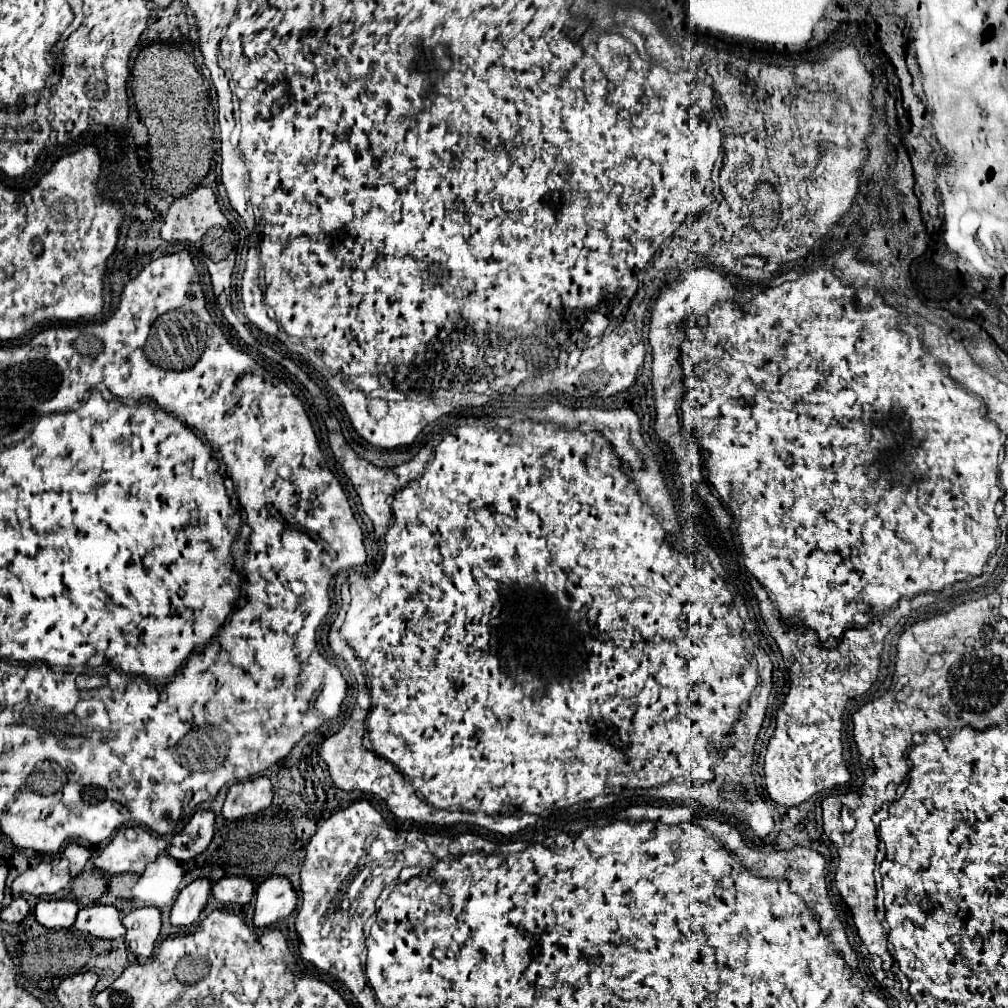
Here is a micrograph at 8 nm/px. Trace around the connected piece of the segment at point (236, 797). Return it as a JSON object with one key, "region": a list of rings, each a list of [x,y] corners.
{"region":[[[253,778],[245,782],[237,782],[229,788],[225,804],[223,804],[223,818],[233,822],[247,814],[257,814],[271,806],[271,782],[269,778]]]}

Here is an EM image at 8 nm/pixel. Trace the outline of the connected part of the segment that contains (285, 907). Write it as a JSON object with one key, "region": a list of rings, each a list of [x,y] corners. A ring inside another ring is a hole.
{"region":[[[269,876],[257,888],[257,902],[253,912],[255,928],[269,928],[285,920],[297,906],[297,894],[285,876]]]}

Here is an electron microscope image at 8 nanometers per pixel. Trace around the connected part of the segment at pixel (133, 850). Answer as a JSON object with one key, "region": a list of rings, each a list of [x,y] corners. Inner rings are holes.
{"region":[[[139,828],[137,838],[129,840],[123,830],[115,834],[115,838],[105,846],[105,850],[93,860],[95,868],[119,874],[119,872],[135,872],[143,874],[145,866],[153,862],[161,850],[169,846],[169,838],[161,838],[155,834],[149,834],[147,830]]]}

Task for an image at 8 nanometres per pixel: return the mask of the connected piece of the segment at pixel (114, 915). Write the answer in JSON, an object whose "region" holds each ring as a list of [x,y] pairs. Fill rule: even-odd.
{"region":[[[89,906],[79,910],[77,920],[73,924],[77,930],[87,932],[95,938],[121,938],[125,928],[121,924],[119,912],[115,906]]]}

